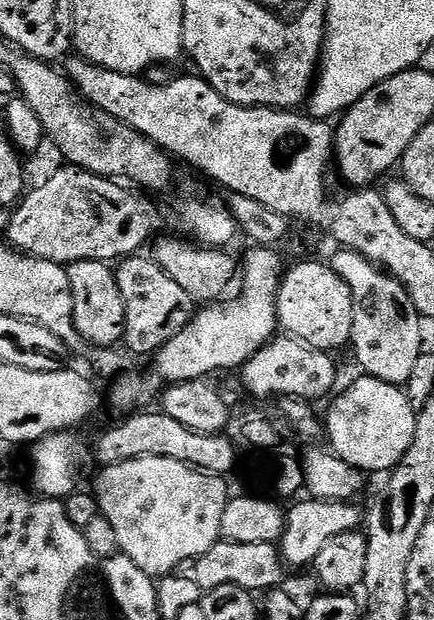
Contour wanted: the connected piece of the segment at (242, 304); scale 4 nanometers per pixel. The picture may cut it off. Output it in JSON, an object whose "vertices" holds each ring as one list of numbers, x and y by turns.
{"vertices":[[253,246,245,260,243,256,243,267,239,272,241,293,234,300,225,298,220,302,204,305,193,320,183,326,183,330,175,334,175,338,171,338,171,342,164,344,155,353,153,372,146,376,141,372,129,372,116,377,112,381,113,389,109,392,110,406,117,412,125,412,123,414,137,414,148,409,152,405,149,403,153,399,154,403,166,386,205,380,212,372,240,369,262,346,274,339,279,332,277,295,283,279,279,253,280,251,272,248]]}

